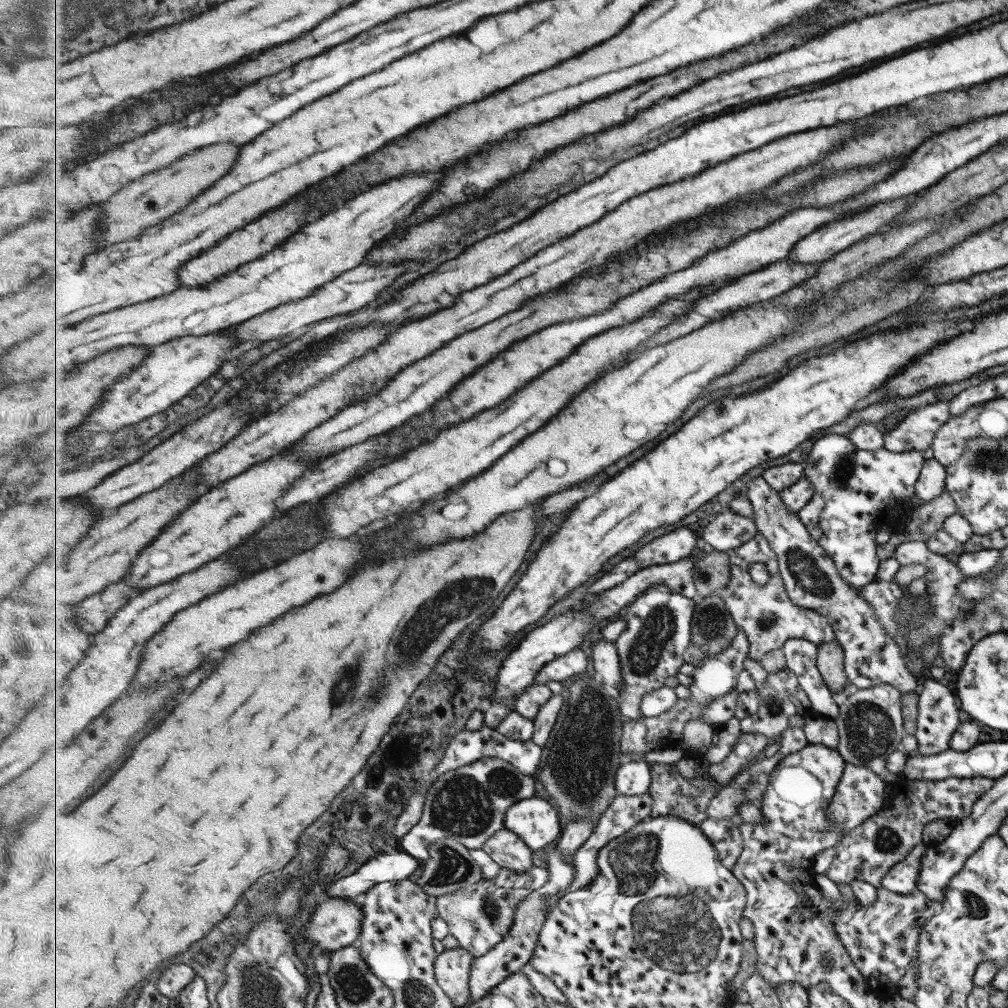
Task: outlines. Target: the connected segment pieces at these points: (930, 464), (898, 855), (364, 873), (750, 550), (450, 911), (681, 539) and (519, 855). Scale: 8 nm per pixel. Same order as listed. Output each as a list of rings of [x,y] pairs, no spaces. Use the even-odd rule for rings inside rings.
[[[927,459],[921,464],[919,476],[914,485],[914,496],[921,502],[928,502],[944,491],[945,467],[935,459]]]
[[[983,777],[944,778],[943,780],[906,780],[901,781],[899,792],[893,796],[889,805],[881,808],[876,814],[865,819],[861,824],[854,826],[843,839],[833,846],[835,858],[823,875],[835,884],[851,884],[851,881],[860,880],[872,884],[875,888],[881,886],[881,877],[897,862],[906,858],[909,850],[913,850],[922,842],[924,826],[937,819],[960,820],[971,812],[973,803],[993,786],[993,779]]]
[[[387,850],[369,859],[357,872],[333,881],[327,889],[327,898],[361,899],[375,885],[415,877],[421,868],[421,860],[405,850]]]
[[[757,533],[755,538],[751,538],[740,548],[729,551],[728,554],[733,568],[731,580],[725,588],[719,590],[719,594],[731,611],[737,627],[749,637],[749,657],[763,661],[768,652],[782,649],[785,642],[791,638],[805,638],[813,642],[816,647],[825,642],[835,641],[835,634],[825,616],[814,610],[797,606],[791,600],[783,577],[779,573],[778,555],[763,533]],[[757,562],[767,563],[767,569],[771,573],[771,582],[767,586],[759,586],[750,575],[751,565]]]
[[[481,879],[476,885],[467,886],[451,894],[438,896],[439,917],[450,924],[450,934],[459,940],[461,947],[479,958],[496,948],[508,937],[516,920],[519,903],[533,893],[533,889],[497,886],[493,879]]]
[[[689,527],[674,530],[646,546],[643,546],[633,558],[641,564],[641,569],[687,559],[697,548],[697,535]]]
[[[511,829],[497,831],[482,848],[502,868],[518,873],[526,873],[535,868],[533,864],[533,849],[527,845],[521,835]]]

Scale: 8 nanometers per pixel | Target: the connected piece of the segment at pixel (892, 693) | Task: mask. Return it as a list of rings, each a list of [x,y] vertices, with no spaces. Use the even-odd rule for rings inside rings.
[[[881,683],[869,688],[852,689],[838,701],[837,716],[833,718],[837,729],[835,750],[844,759],[845,765],[853,764],[871,770],[885,782],[900,780],[899,774],[886,770],[885,758],[892,752],[903,752],[901,738],[905,736],[901,717],[901,695],[893,685]]]

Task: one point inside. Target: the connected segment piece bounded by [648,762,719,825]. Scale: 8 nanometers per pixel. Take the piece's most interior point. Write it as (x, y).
(674, 794)

